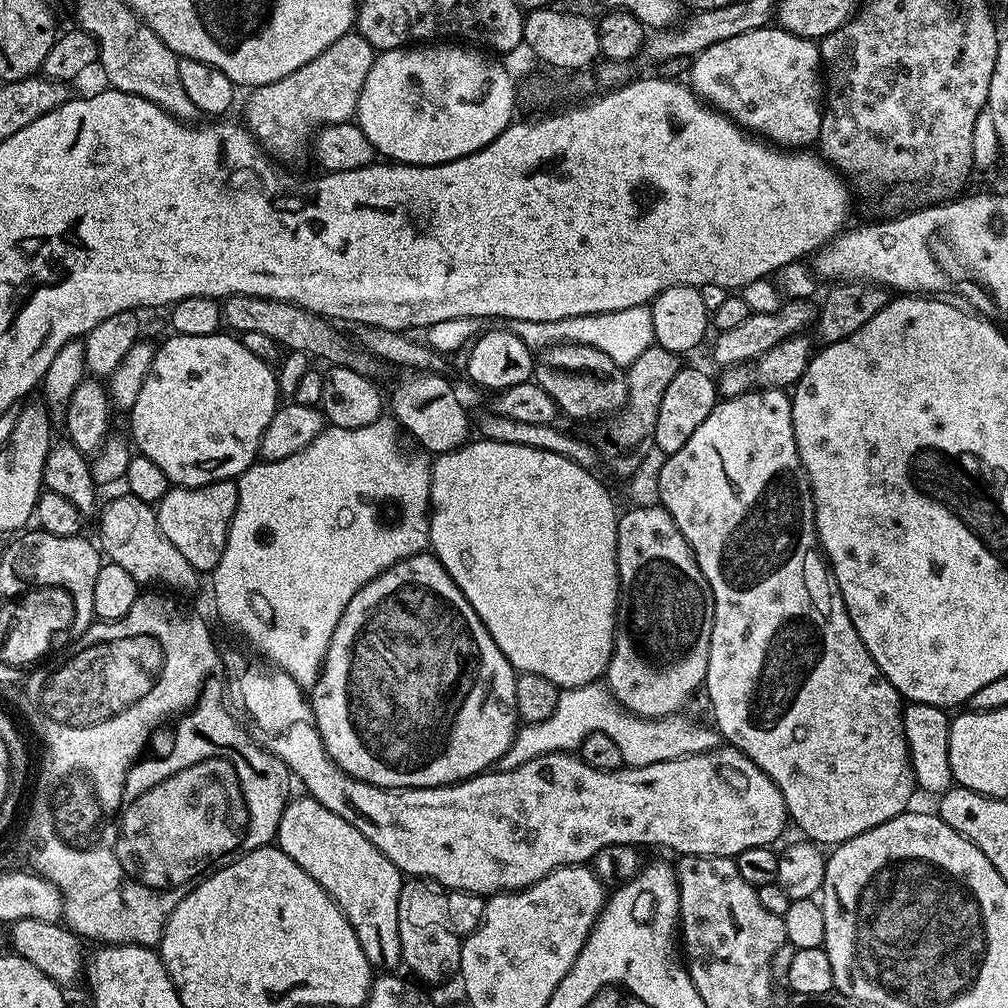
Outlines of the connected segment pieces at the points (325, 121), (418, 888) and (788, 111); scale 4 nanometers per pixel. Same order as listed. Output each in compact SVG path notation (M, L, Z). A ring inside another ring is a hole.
M353 30L338 38L338 42L326 46L318 58L294 70L294 74L251 89L247 93L244 116L248 119L246 127L257 145L277 161L296 160L307 148L309 151L314 137L325 125L351 121L356 115L359 95L373 59L372 44Z
M411 877L401 885L398 930L401 961L420 979L436 984L459 973L463 941L451 925L447 889L438 881Z
M779 26L726 38L726 42L718 42L695 56L690 87L700 100L741 129L781 149L804 150L819 141L822 65L815 40L795 36Z

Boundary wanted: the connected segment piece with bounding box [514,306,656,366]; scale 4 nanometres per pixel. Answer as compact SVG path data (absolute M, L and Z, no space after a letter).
M630 306L630 310L614 310L602 314L586 314L585 316L571 316L554 322L530 322L529 320L515 321L514 331L526 346L533 350L552 348L556 344L581 344L594 346L594 350L602 350L606 358L615 364L627 366L642 354L642 350L656 344L654 338L654 318L651 307Z

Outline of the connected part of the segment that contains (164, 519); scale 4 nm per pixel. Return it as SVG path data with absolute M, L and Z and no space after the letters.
M219 480L197 488L169 487L155 509L162 535L178 548L182 557L200 574L211 573L222 558L222 550L228 541L230 522L238 506L236 480Z

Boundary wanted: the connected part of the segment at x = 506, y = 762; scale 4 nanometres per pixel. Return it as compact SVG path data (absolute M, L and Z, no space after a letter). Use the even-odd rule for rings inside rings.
M597 682L578 686L577 688L565 688L558 698L558 706L554 706L554 714L537 724L524 724L517 727L516 737L512 739L512 745L498 758L494 765L497 772L509 772L526 762L530 762L539 756L545 756L551 752L567 752L579 749L580 744L591 732L605 732L614 738L618 750L622 750L622 758L629 768L641 768L650 766L654 762L666 762L667 760L679 760L682 756L695 756L698 752L710 752L717 747L718 736L711 727L703 728L700 724L691 724L684 714L673 714L670 716L633 716L623 704L616 700L616 696L608 689L607 683Z

